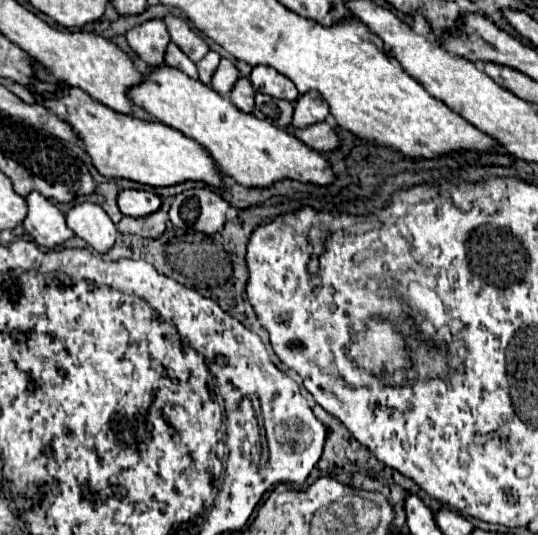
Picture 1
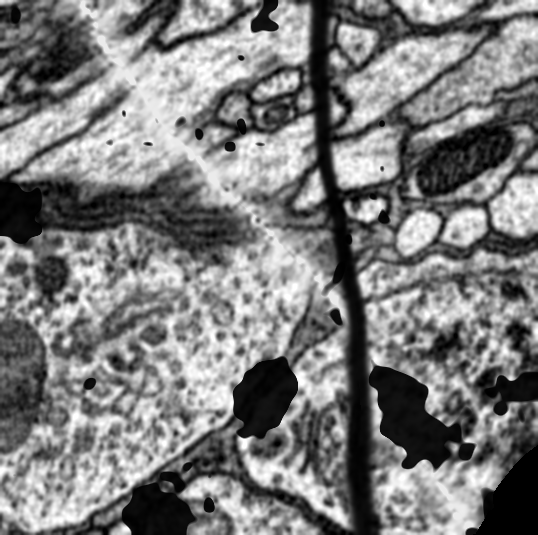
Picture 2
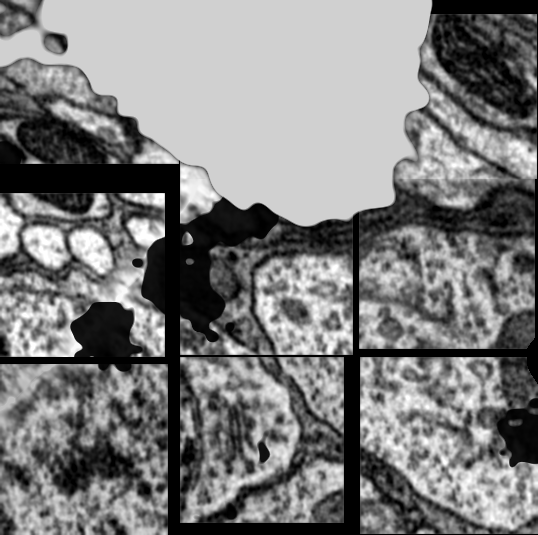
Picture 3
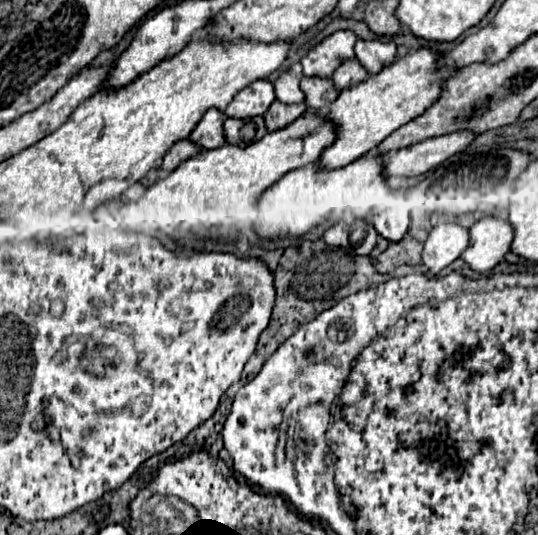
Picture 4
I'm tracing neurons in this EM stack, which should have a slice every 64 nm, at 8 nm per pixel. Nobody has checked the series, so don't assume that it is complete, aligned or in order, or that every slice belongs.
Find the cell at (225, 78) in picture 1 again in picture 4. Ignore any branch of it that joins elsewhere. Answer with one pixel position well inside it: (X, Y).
(288, 88)

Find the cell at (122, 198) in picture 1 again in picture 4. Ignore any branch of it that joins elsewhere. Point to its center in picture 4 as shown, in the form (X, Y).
(393, 226)

